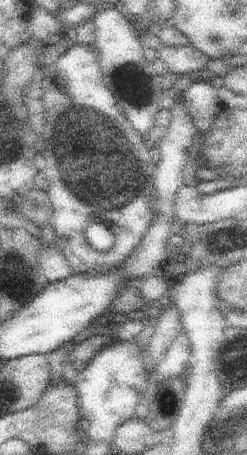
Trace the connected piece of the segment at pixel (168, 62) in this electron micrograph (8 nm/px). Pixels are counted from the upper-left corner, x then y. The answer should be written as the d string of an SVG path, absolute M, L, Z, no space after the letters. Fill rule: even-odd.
M161 45L155 51L157 51L157 59L163 61L167 73L173 77L181 77L185 73L195 73L195 71L207 69L207 61L211 59L209 55L201 53L193 45L189 45L189 47Z

